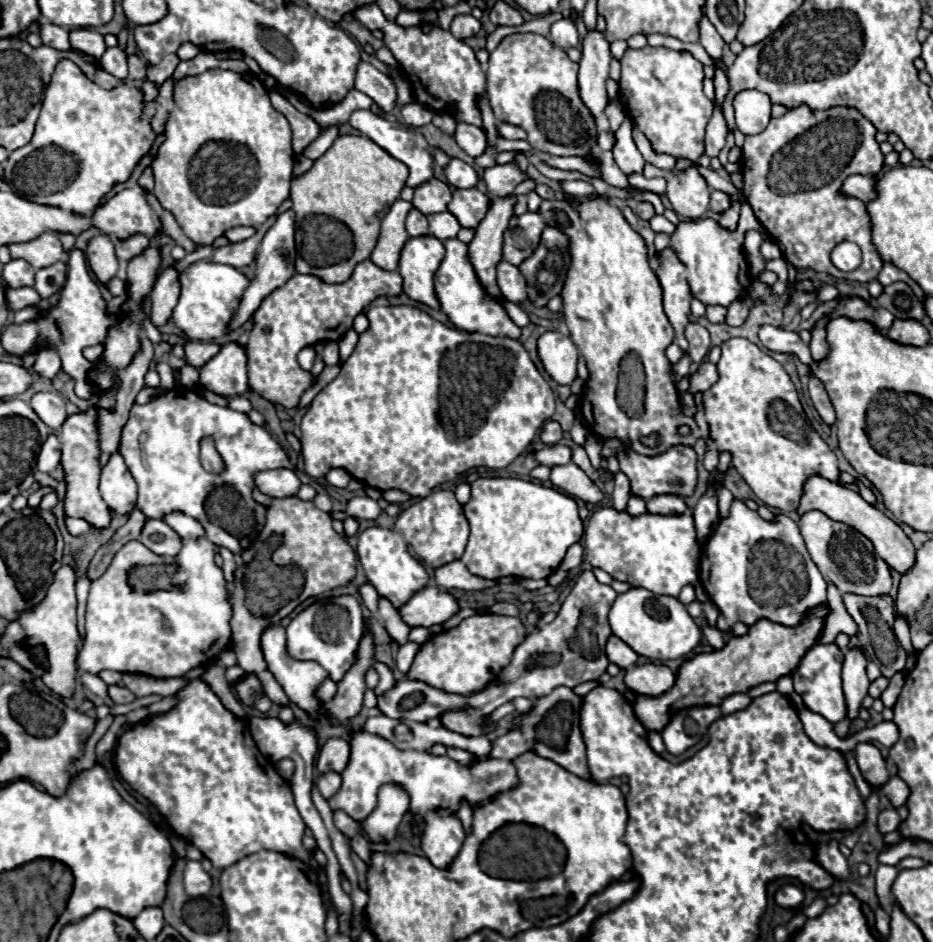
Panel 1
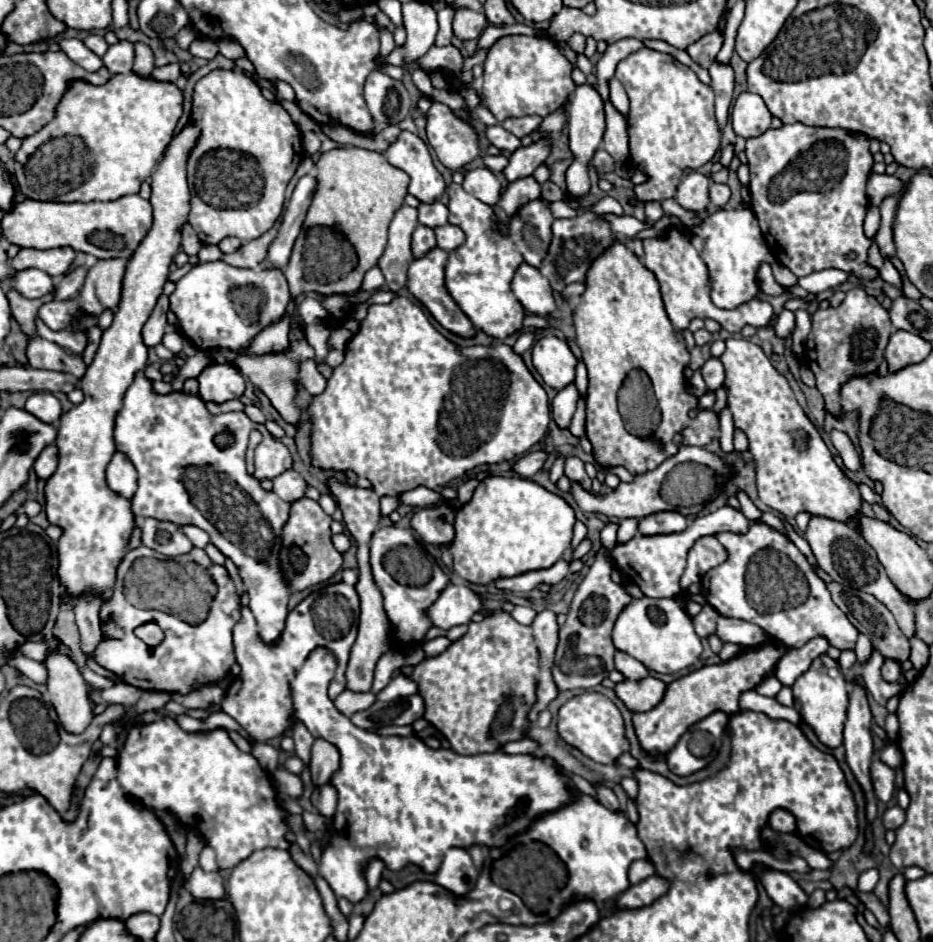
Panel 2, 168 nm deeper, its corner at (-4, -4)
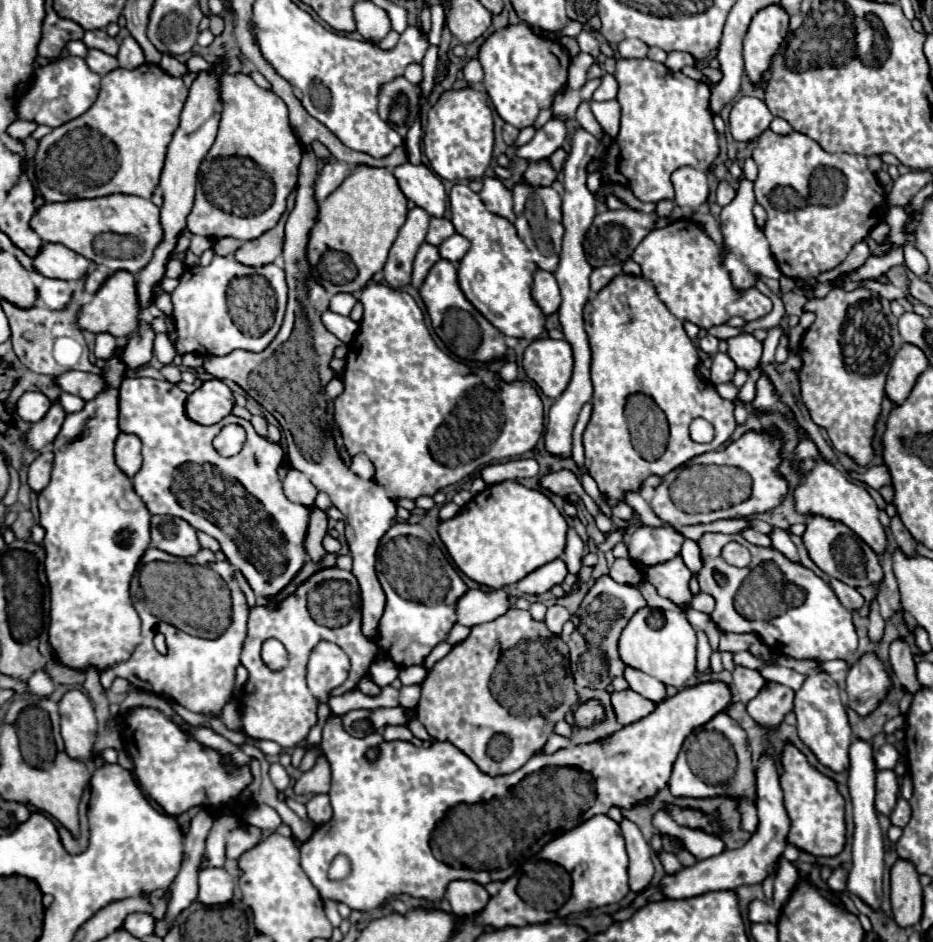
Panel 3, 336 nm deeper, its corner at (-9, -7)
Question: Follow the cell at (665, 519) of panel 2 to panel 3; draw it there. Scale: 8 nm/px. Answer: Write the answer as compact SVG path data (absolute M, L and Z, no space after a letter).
M643 525L631 535L627 543L627 551L635 563L651 567L651 565L665 563L677 557L683 541L685 539L673 527L645 527Z

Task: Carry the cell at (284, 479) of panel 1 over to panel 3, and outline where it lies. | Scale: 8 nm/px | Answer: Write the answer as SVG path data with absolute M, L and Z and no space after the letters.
M289 469L287 477L283 479L283 491L289 501L305 505L309 509L313 507L315 497L317 497L315 485L301 471L295 471L295 469Z

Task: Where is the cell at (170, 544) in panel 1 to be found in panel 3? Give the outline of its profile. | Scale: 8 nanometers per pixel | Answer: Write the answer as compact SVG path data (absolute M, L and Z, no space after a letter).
M169 515L151 517L151 543L153 547L175 557L191 557L201 549L195 527L179 517Z

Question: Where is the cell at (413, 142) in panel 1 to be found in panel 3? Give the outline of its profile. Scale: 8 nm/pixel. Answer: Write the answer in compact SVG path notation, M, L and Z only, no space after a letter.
M399 165L391 169L407 199L425 209L431 217L445 217L447 193L441 179L425 165Z

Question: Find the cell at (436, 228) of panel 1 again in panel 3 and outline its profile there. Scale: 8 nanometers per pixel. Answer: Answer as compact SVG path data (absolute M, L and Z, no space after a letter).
M459 233L451 235L451 239L445 239L439 247L439 255L451 263L459 263L467 251L469 251L469 241Z

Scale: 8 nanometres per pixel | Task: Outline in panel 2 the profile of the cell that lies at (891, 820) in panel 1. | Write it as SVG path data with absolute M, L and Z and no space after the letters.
M892 806L892 808L888 808L884 812L882 822L884 822L884 828L886 830L896 830L896 828L900 828L904 824L904 818L906 818L904 810L900 806Z

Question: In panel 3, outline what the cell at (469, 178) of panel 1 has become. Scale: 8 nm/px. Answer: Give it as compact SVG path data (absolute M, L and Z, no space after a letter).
M485 177L485 179L483 179L483 189L481 189L479 195L481 195L485 207L487 207L491 213L501 215L501 217L509 219L511 223L515 223L511 191L509 191L497 177Z

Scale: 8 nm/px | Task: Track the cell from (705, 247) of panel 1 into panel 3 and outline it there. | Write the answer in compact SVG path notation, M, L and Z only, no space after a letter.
M741 179L735 199L729 205L725 205L721 211L721 231L723 231L723 237L727 243L723 265L727 267L727 271L731 271L731 279L735 283L735 287L739 287L739 289L753 287L757 275L775 275L775 279L781 277L781 271L777 269L777 263L769 251L769 243L767 243L765 235L759 231L755 217L751 213L753 205L755 205L753 183L749 179Z

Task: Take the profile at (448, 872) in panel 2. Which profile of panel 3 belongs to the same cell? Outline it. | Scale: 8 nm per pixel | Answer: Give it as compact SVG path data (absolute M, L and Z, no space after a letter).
M453 881L447 887L447 899L451 903L451 911L457 917L473 917L485 909L489 893L479 883Z

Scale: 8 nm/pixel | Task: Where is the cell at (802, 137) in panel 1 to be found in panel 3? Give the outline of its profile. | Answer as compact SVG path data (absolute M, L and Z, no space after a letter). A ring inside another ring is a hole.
M767 129L757 139L753 161L759 167L759 175L755 181L755 197L757 203L767 211L765 237L771 245L771 253L777 261L779 271L791 279L809 279L827 269L837 267L849 255L851 247L885 219L885 189L867 169L865 155L827 153L807 135L801 135L797 131L793 131L791 135L777 135ZM811 191L821 191L821 203L811 201Z

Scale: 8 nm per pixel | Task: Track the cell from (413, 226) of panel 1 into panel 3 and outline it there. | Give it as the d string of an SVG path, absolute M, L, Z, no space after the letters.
M423 243L423 247L419 247L415 263L413 263L413 277L411 277L411 285L415 289L419 289L429 273L429 269L439 261L439 251L435 247L431 247L429 243Z

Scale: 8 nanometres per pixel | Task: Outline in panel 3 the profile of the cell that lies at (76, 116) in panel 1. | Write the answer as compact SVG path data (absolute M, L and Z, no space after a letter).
M153 63L107 73L101 77L101 91L91 109L39 141L35 175L41 195L47 201L93 199L111 193L149 199L159 183L165 151L179 127L185 99L183 79L171 77Z

